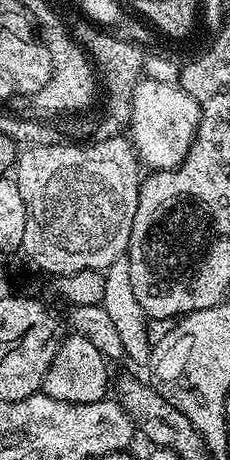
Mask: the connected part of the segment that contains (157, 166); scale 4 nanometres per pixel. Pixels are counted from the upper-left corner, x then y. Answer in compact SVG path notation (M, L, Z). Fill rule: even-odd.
M146 77L136 86L136 90L133 92L133 112L129 137L135 147L135 153L139 155L142 165L148 171L172 170L180 166L193 144L198 128L199 105L197 100L193 100L193 96L189 96L183 91L182 86L173 83L161 83Z

